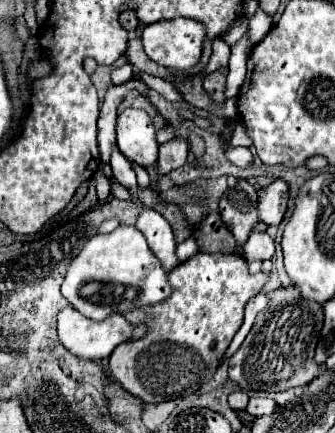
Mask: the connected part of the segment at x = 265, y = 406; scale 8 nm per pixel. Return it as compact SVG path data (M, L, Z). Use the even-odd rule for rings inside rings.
M251 396L245 410L247 410L247 414L251 414L251 416L265 416L265 414L273 414L273 412L277 410L277 404L275 404L275 400L271 400L271 398Z

